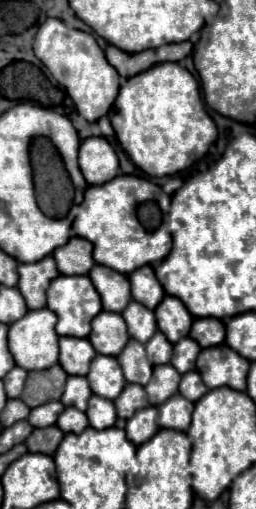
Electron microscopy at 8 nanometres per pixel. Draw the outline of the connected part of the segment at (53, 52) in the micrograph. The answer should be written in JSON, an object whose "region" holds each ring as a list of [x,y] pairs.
{"region":[[[47,18],[37,30],[33,52],[47,66],[53,78],[67,90],[77,106],[77,112],[85,120],[95,122],[109,112],[115,96],[119,94],[119,74],[111,68],[111,64],[107,64],[103,50],[89,32],[71,28],[59,18]]]}

